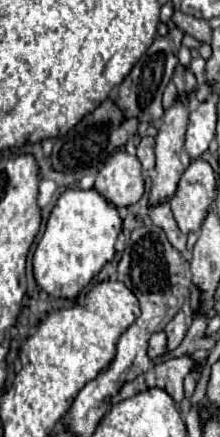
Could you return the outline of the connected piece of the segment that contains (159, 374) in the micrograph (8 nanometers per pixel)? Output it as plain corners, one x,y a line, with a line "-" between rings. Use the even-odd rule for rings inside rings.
185,356
179,358
171,358
159,366
153,366
149,372
137,376
137,380
125,384
125,388
121,388
121,392
117,392
117,396
113,396
113,404
135,396
137,392
143,392
145,388
161,388
165,390
175,402
181,402
185,392
183,392
183,378
191,372
191,360

